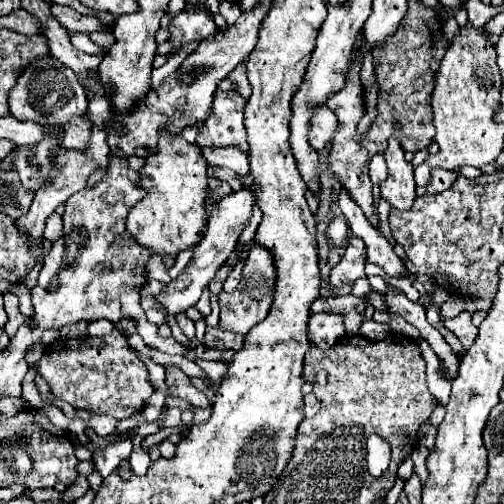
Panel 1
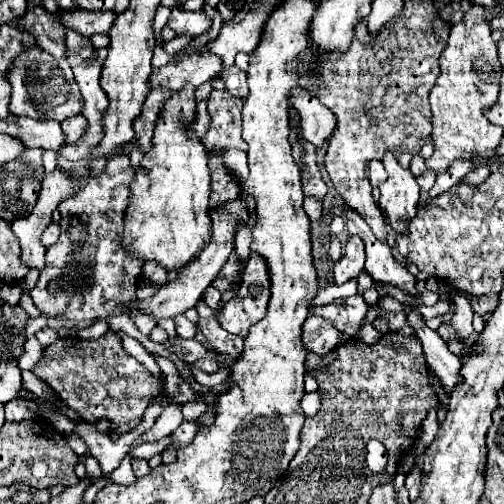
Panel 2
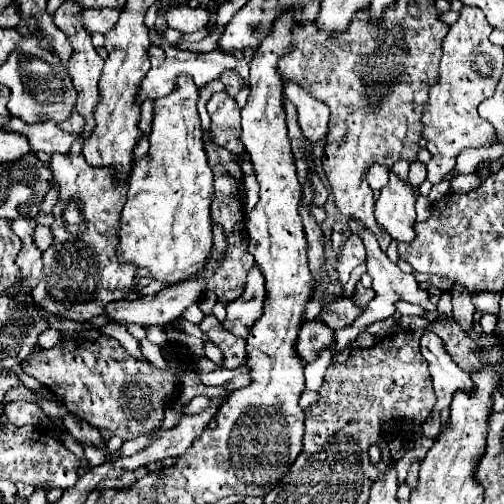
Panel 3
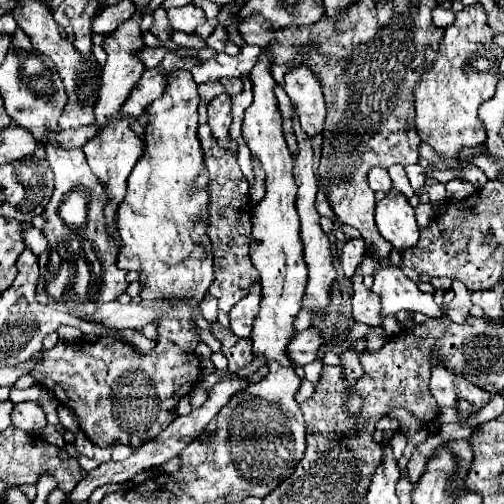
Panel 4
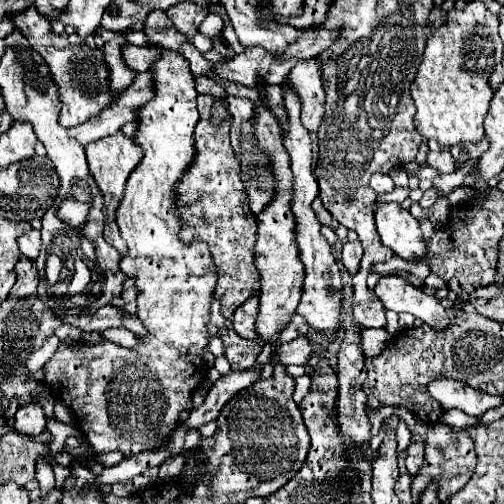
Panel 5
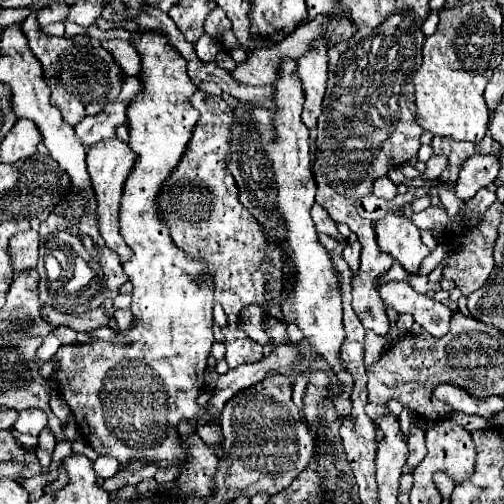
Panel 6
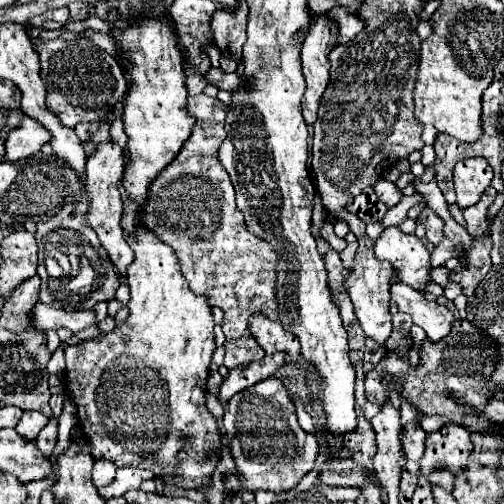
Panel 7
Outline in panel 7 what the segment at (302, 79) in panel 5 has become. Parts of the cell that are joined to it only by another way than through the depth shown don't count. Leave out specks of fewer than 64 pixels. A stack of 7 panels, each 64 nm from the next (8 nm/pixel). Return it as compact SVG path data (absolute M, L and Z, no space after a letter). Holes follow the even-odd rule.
M314 14L314 24L308 38L302 44L302 74L306 78L306 94L302 104L302 116L308 126L314 124L320 98L328 84L328 54L336 46L336 24L324 14Z

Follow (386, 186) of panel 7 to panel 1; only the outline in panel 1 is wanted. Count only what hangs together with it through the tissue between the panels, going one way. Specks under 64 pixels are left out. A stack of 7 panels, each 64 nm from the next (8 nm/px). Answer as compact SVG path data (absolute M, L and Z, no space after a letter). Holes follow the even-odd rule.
M376 154L370 160L370 178L372 178L372 182L380 184L380 182L386 180L386 176L388 176L388 172L384 168L384 154Z

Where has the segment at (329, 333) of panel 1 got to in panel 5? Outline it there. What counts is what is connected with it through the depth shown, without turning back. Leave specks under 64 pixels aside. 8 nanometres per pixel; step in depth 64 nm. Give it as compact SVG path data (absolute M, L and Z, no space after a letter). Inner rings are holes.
M298 336L296 340L292 342L286 342L282 344L278 350L276 350L276 358L278 362L290 366L290 364L308 364L310 356L312 356L314 348L312 348L312 342L308 336Z

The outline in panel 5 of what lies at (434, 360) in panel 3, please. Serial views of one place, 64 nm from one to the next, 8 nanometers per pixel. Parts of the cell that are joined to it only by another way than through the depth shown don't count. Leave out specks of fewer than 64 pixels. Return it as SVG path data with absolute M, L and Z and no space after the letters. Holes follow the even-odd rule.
M452 378L432 380L432 384L428 384L428 392L434 400L440 402L440 406L444 410L460 408L462 412L466 412L470 416L480 416L488 408L494 408L494 406L502 404L500 396L490 396L490 394L484 394L484 392L476 392L476 388L472 388L472 386L468 386L460 380L452 380Z

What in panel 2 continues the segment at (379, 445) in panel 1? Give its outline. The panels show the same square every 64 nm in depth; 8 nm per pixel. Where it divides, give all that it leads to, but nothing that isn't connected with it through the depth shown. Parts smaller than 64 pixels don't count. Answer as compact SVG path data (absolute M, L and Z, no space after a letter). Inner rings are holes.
M370 440L368 446L366 446L366 450L368 450L368 456L366 456L366 460L368 460L368 468L370 468L374 474L384 472L384 468L386 468L386 460L388 460L384 444L382 444L380 440Z

